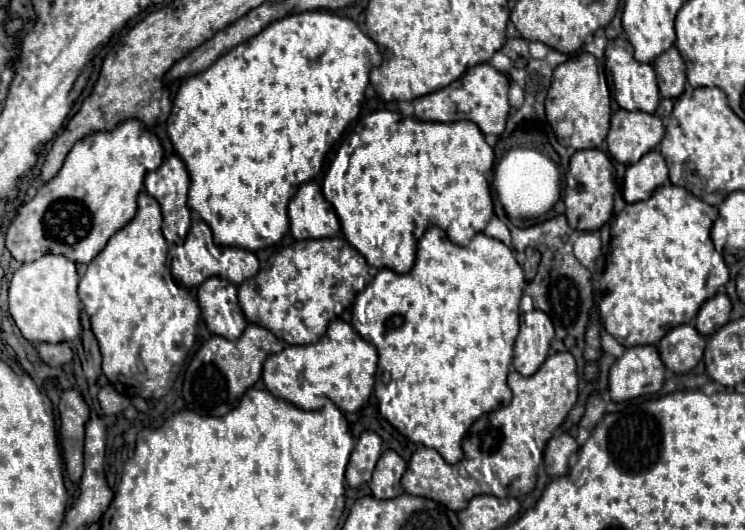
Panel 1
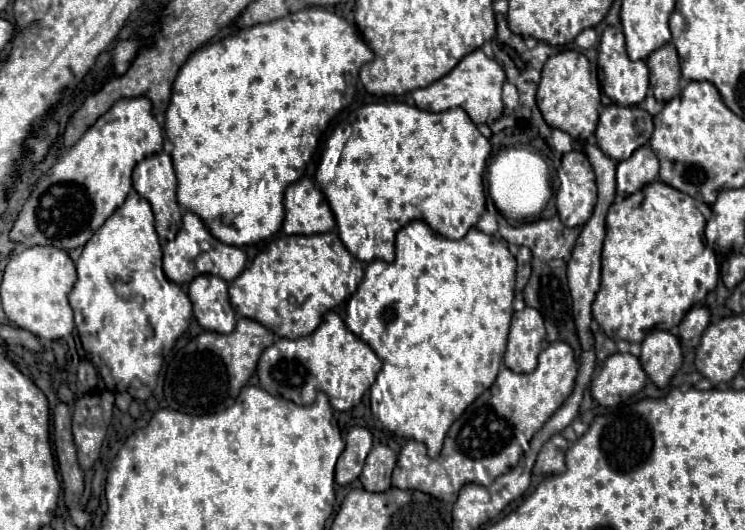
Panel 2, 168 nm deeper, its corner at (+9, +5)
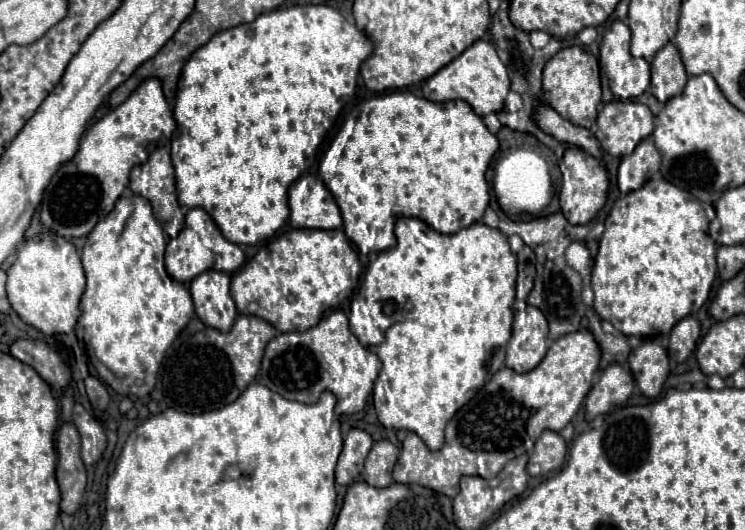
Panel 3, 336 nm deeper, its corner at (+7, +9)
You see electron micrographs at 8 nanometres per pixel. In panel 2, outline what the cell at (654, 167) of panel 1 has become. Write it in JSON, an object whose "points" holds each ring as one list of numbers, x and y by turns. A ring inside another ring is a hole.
{"points":[[649,145,639,147,629,159,617,165,617,197,637,193,643,185,653,183,659,173,659,161]]}

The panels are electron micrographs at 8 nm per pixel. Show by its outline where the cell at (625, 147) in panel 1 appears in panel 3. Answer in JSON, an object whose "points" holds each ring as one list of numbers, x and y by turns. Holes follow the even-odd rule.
{"points":[[637,101,605,103,597,117,597,133,601,147,613,155,629,155,635,145,647,139,655,129,653,113,647,105]]}

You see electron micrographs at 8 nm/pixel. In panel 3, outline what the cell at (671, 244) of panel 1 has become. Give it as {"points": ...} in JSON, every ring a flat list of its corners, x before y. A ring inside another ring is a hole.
{"points":[[651,179,641,189,631,191,625,197,617,199,615,205,613,205,613,209,611,209,611,213,605,219,605,231,603,231,603,235,599,239,599,253,595,257,595,265,593,265,593,271,591,271,591,287,593,287,593,293,595,293,595,311,597,311,597,315,601,319,607,319,607,321,619,321,623,335,627,335,627,337,633,335,633,337,643,339,643,337,669,335,671,329,673,329,673,325,677,321,681,321,687,315,697,313,699,307,707,301,709,291,711,291,713,281,715,281,715,275,717,275,717,261,715,261,717,245,709,237,708,233,709,222,715,217,715,214,715,208,712,204,699,201,697,197,693,197,691,193,687,193,685,189,679,189,679,187,671,185,665,179]]}

